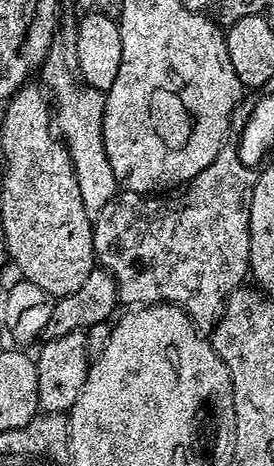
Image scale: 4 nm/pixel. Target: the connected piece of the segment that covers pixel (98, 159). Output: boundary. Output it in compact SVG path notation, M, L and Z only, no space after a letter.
M75 18L69 24L62 21L53 35L52 46L49 47L48 55L45 56L38 75L43 86L50 92L55 107L54 123L73 160L85 209L92 215L96 215L103 209L105 203L117 196L118 184L103 145L105 92L80 84L77 76L69 71L65 62L68 56L76 55L78 39L78 21Z

